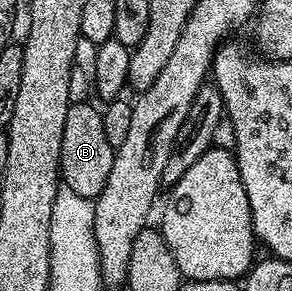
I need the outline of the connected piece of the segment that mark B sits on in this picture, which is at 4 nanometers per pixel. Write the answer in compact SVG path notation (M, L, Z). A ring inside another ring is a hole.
M75 101L68 107L68 115L64 118L64 139L60 139L60 181L65 188L76 191L76 195L84 195L91 199L104 191L104 183L108 183L108 175L112 172L114 146L108 143L104 135L103 110L90 101Z

